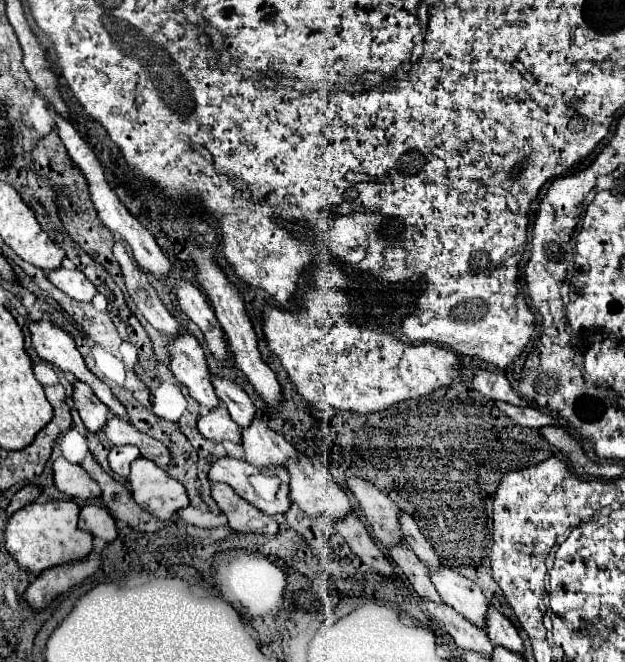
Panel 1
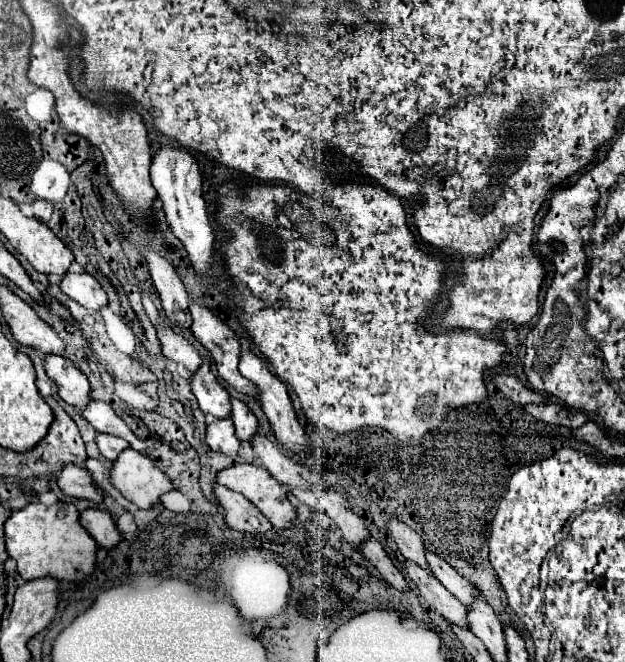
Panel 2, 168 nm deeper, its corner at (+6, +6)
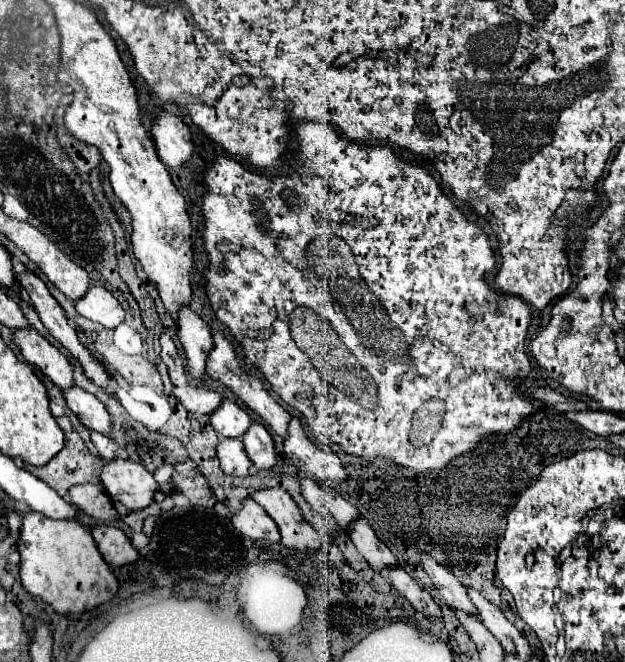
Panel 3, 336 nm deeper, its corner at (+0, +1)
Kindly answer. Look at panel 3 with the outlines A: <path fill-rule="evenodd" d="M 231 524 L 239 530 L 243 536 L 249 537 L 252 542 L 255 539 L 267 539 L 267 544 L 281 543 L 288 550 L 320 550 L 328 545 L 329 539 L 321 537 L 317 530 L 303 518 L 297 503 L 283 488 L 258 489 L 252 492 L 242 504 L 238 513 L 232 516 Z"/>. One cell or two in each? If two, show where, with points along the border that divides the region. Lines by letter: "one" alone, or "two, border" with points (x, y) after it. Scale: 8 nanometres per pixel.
A: two, border (250, 499), (253, 499), (274, 522), (280, 535), (280, 542)

